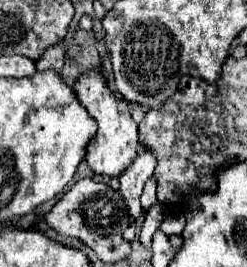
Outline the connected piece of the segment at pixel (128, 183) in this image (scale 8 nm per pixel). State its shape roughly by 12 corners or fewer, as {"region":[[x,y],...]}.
{"region":[[141,148],[119,178],[133,222],[143,216],[139,198],[157,164]]}

